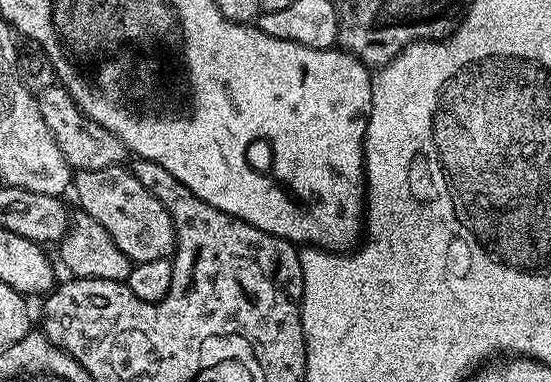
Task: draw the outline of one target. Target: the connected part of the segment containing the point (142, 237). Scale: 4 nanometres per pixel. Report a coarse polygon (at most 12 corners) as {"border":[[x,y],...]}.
{"border":[[123,165],[74,178],[131,263],[176,249],[170,212]]}

